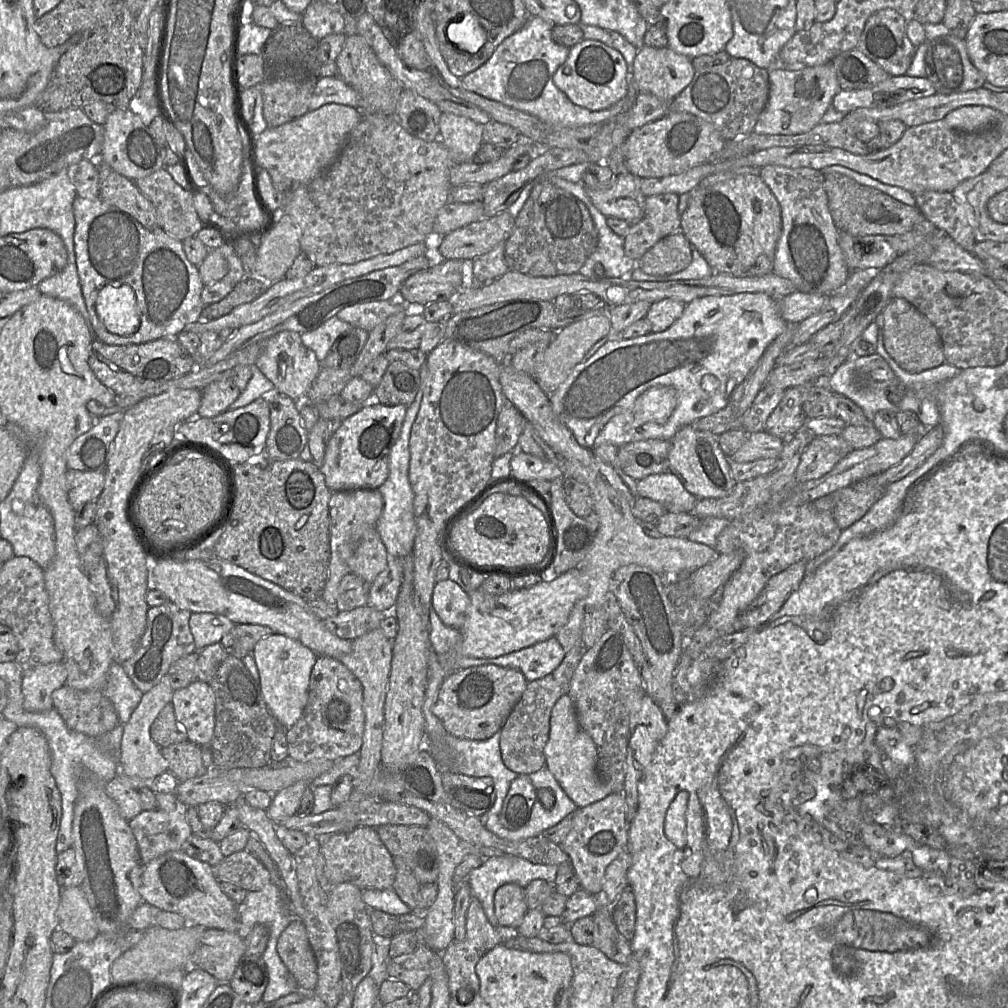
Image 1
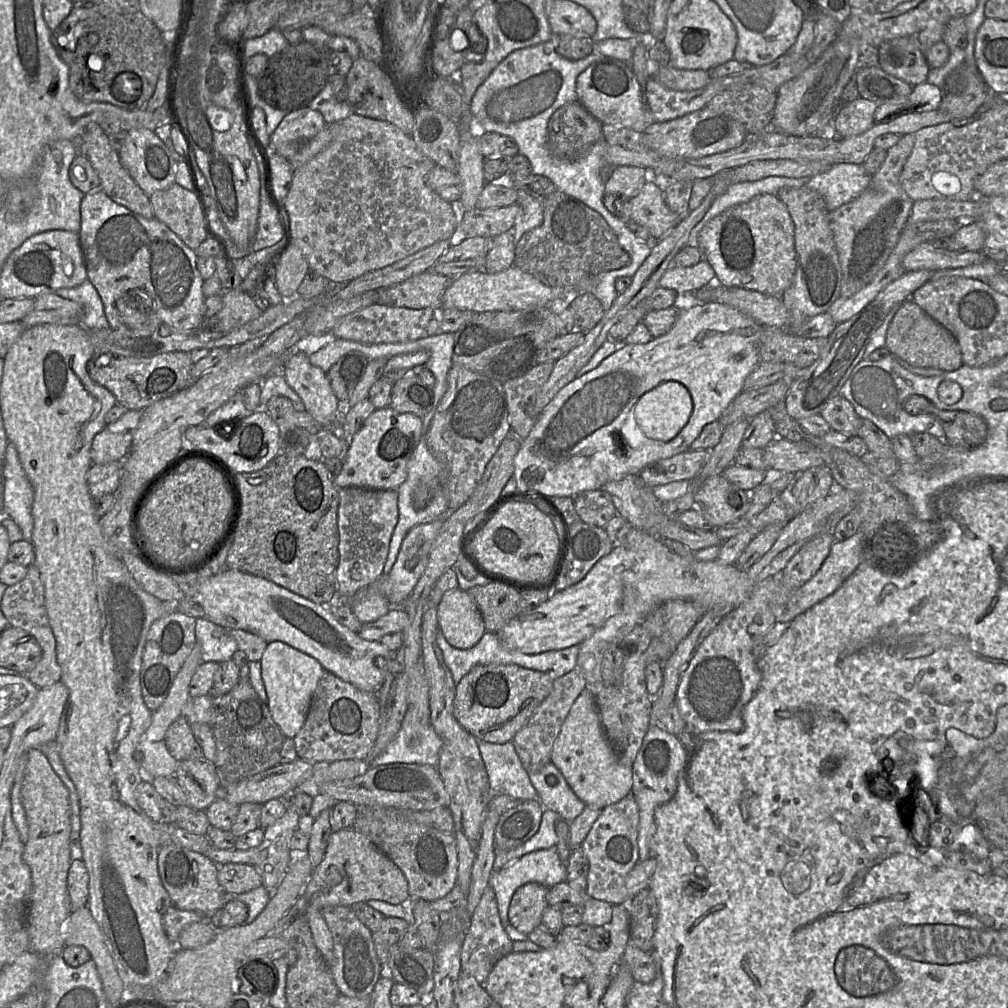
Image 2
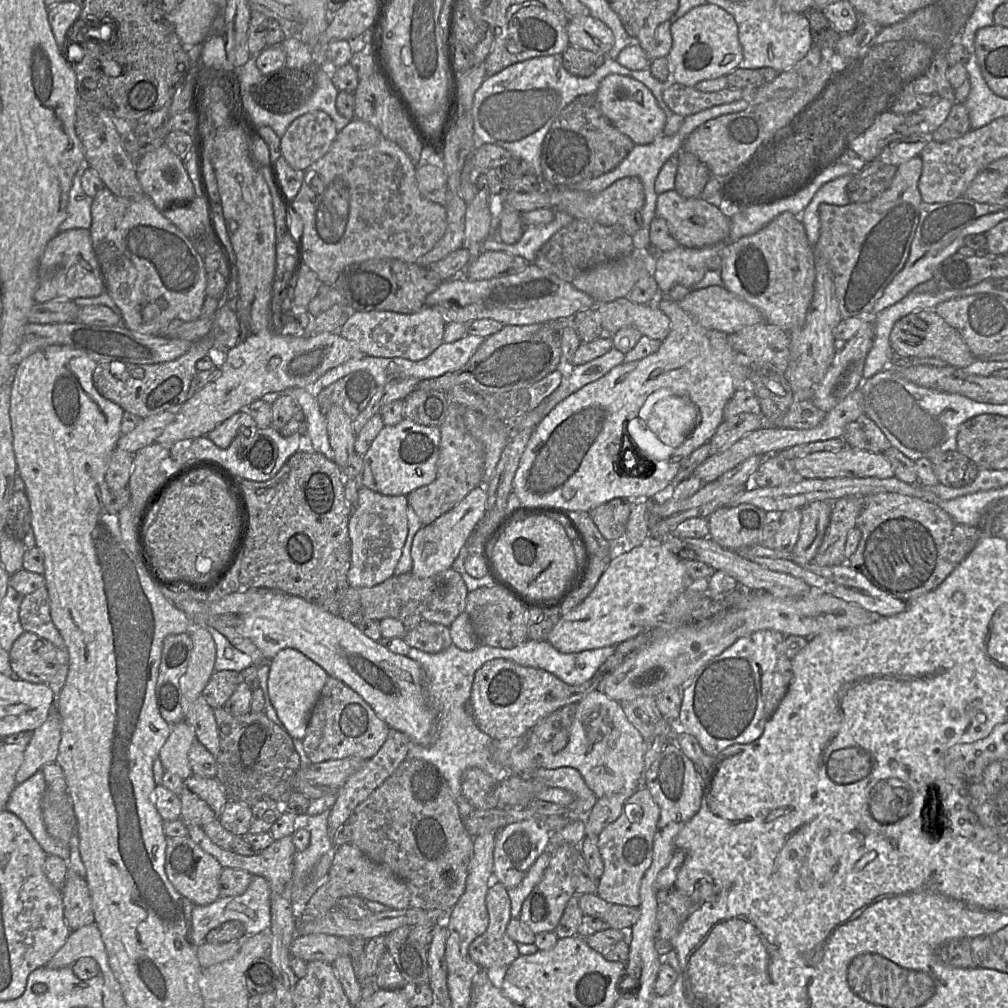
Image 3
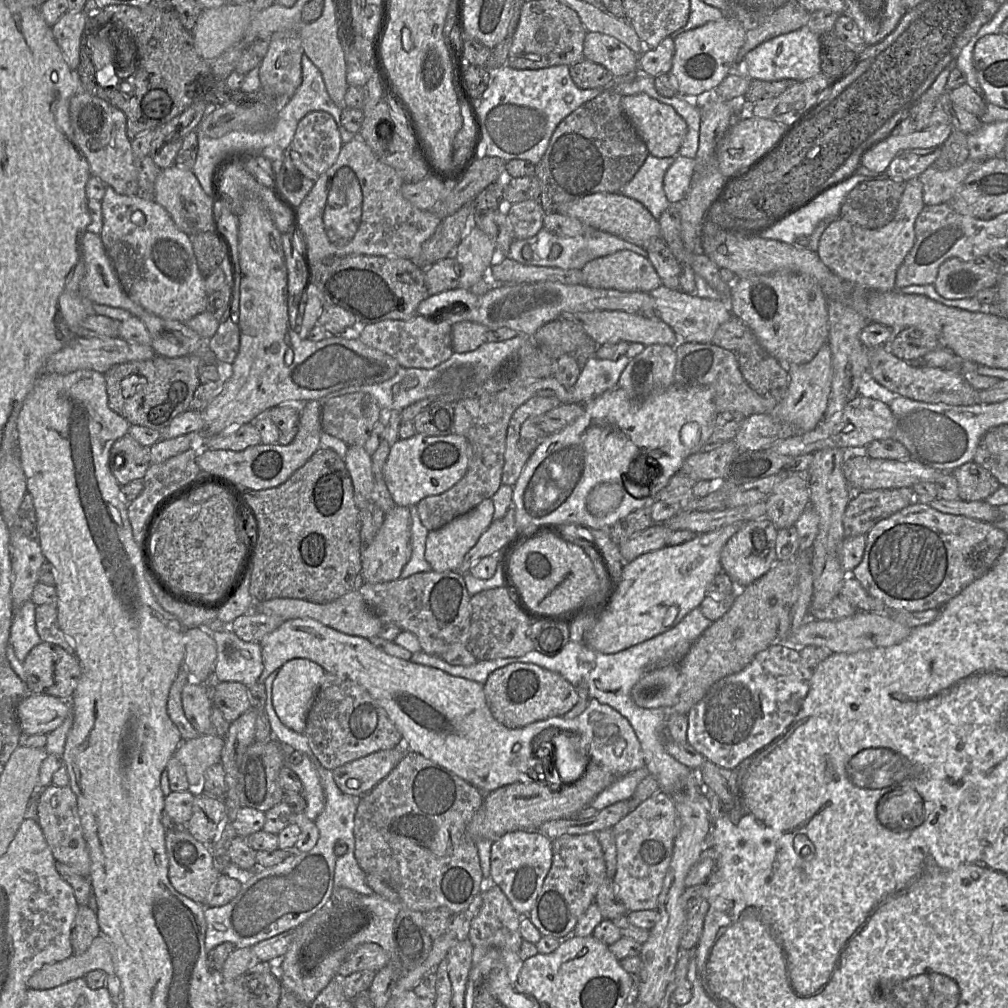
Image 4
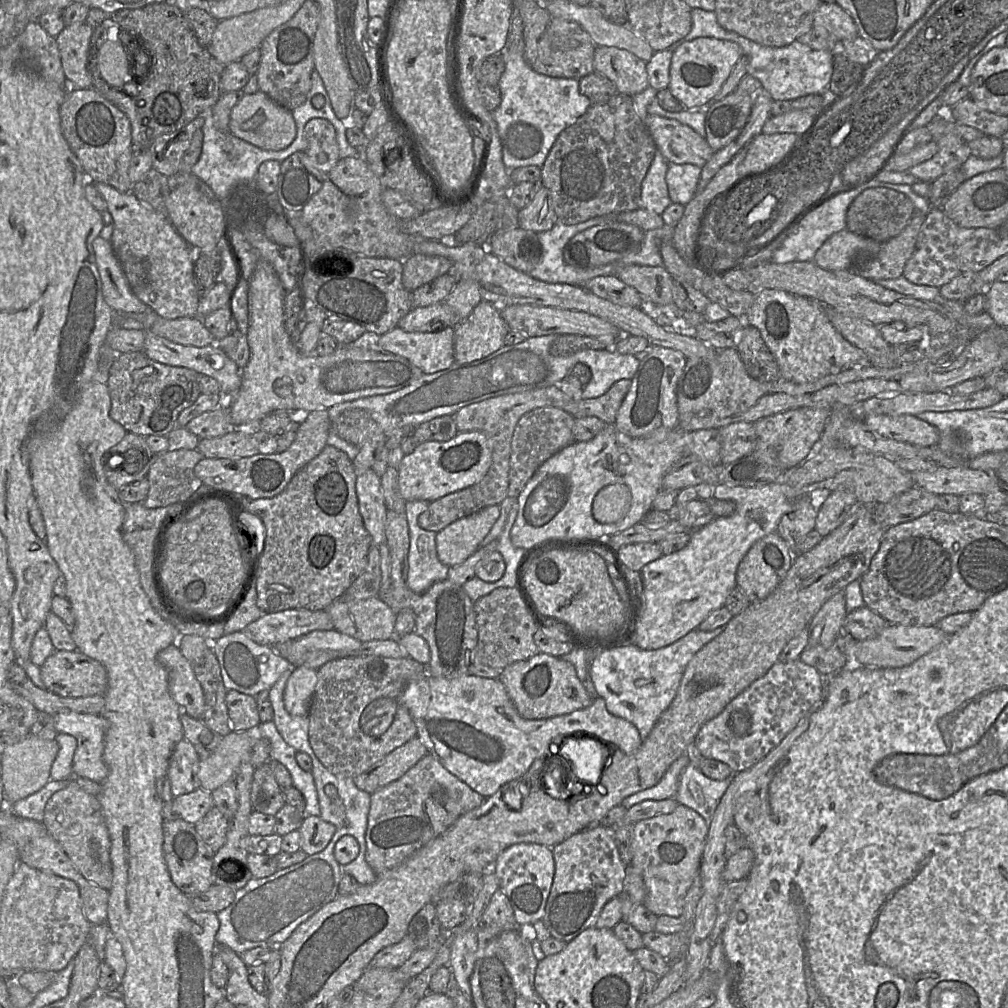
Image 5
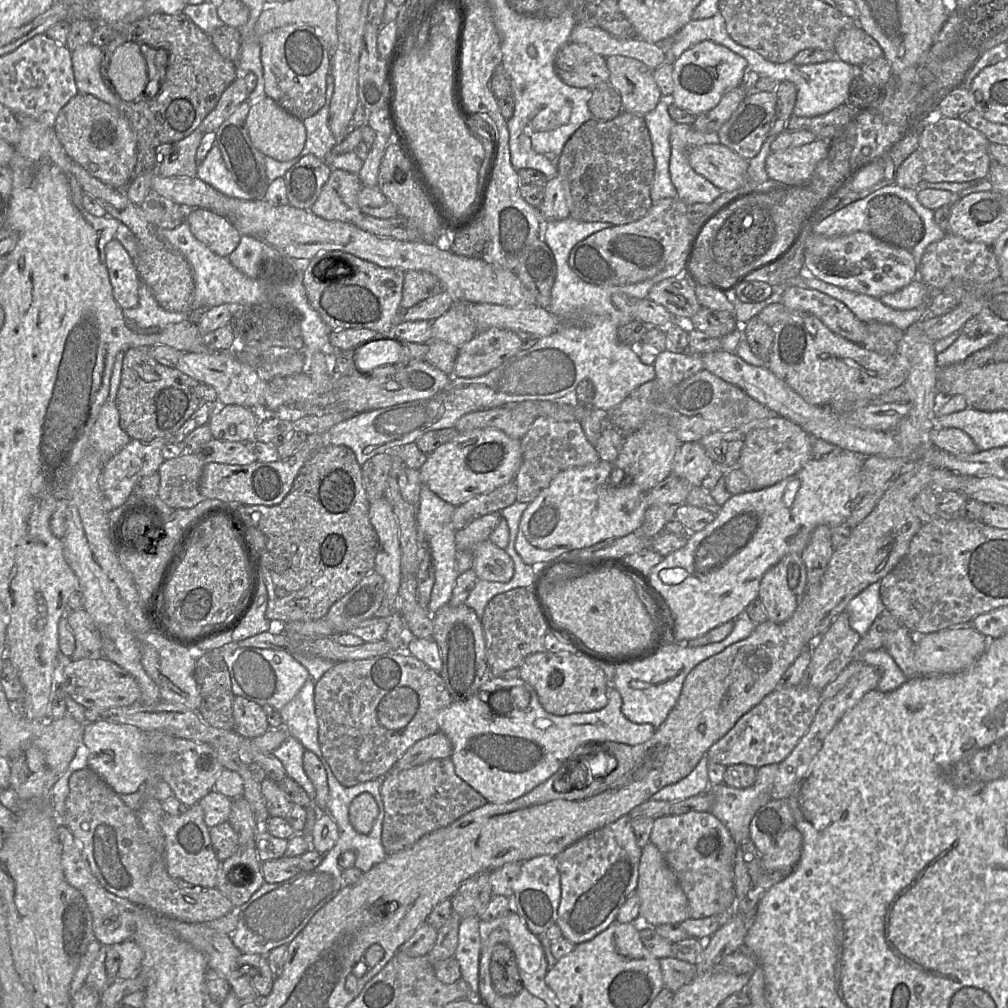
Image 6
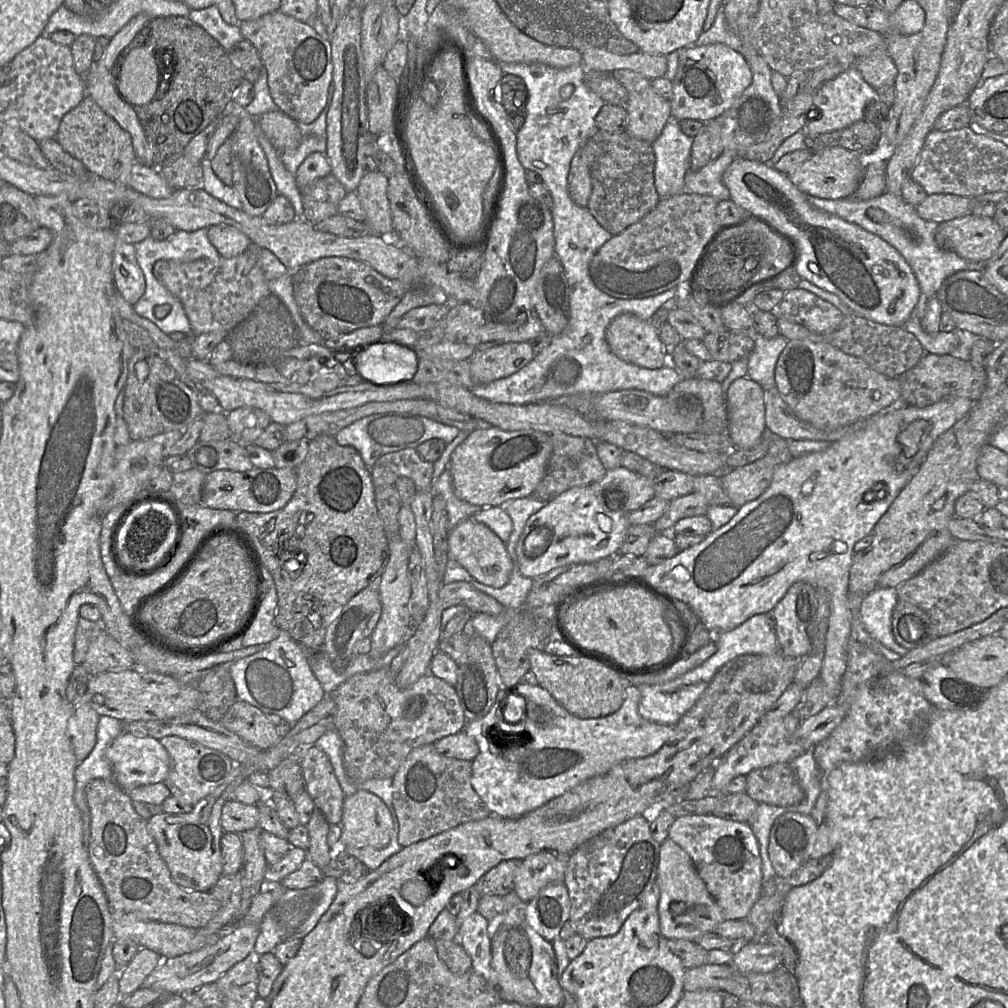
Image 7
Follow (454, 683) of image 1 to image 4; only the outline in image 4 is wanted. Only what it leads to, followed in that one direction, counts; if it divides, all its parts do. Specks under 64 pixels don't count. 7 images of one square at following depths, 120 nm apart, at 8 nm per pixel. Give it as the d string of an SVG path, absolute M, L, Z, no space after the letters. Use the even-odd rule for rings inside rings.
M512 663L493 671L483 685L494 718L510 729L552 717L564 717L578 702L576 689L560 674L531 663Z

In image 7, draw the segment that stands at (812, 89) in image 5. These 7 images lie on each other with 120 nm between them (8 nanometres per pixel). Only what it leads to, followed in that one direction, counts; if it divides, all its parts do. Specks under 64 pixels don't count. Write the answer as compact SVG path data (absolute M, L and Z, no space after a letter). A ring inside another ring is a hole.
M849 67L834 79L824 82L813 95L813 110L818 110L819 115L813 118L811 111L806 114L806 133L808 135L824 134L864 120L865 106L875 99L879 99L876 89L866 82L854 67Z

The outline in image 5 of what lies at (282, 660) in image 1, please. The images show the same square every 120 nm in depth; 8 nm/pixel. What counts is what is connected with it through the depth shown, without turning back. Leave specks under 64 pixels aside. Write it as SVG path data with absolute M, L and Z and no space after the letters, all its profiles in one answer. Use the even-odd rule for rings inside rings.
M297 666L291 670L283 694L285 709L291 715L309 715L317 681L315 669Z

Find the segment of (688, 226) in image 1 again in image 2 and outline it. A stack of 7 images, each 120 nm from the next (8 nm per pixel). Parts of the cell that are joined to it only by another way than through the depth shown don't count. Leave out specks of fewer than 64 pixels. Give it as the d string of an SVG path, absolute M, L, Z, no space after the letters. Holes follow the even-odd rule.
M761 194L721 212L702 228L697 247L713 267L716 282L724 287L743 288L782 298L793 282L796 269L795 227L786 205L777 195Z

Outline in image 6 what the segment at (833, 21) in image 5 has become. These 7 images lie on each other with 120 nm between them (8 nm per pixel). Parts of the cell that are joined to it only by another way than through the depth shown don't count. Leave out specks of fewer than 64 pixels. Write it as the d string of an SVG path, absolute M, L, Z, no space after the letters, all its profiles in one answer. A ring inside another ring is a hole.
M858 24L843 29L839 33L834 50L840 60L855 68L859 68L868 61L884 57L878 42L863 31Z

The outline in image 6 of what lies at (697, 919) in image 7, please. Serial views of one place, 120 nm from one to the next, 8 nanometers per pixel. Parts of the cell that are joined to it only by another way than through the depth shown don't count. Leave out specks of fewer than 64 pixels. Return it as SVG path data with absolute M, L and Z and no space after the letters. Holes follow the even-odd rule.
M651 843L642 848L635 893L640 901L639 920L644 925L650 927L664 924L680 925L683 921L691 918L687 897L675 874L669 868L658 848Z

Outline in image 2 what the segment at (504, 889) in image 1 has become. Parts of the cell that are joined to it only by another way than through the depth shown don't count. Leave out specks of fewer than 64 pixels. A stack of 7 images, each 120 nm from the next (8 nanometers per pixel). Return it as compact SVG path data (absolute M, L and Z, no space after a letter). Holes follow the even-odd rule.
M527 883L520 886L513 894L509 909L509 923L518 931L530 934L542 920L545 909L547 887L537 883Z

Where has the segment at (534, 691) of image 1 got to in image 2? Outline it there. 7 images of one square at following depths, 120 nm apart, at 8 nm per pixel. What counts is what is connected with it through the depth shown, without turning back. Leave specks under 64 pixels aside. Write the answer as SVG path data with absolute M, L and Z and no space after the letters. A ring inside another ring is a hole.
M579 667L554 679L551 693L540 704L523 728L517 732L512 743L523 768L528 772L540 770L547 763L551 762L550 757L554 742L572 705L585 689L586 680Z

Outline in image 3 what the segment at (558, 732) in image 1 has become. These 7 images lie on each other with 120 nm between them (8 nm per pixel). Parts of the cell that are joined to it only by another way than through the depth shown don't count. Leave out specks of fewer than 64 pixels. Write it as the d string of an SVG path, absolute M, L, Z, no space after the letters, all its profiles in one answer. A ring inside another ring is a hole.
M591 691L577 703L571 730L572 733L565 748L556 753L552 752L551 749L547 749L544 757L541 759L544 768L570 767L577 770L598 799L625 791L625 789L637 788L644 776L646 741L629 722L620 703L602 692Z

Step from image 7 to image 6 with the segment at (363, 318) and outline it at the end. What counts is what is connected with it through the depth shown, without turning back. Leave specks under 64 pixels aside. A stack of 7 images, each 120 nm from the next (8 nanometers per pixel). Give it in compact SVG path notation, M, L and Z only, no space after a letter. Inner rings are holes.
M335 251L318 253L302 264L302 272L308 302L330 331L367 328L378 336L387 336L400 321L404 271L383 268L349 253Z

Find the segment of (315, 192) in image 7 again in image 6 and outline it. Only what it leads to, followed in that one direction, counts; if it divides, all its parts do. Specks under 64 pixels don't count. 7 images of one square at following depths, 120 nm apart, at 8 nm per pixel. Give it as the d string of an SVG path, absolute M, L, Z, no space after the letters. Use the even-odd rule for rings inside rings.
M333 169L309 210L324 220L353 224L362 214L358 205L358 192L362 187L358 174Z

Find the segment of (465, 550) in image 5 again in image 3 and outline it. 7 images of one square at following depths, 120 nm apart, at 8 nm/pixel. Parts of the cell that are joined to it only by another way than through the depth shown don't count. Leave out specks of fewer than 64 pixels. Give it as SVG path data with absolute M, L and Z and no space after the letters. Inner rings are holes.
M485 484L473 489L460 503L435 521L423 525L415 534L411 545L411 573L419 578L428 578L452 568L461 549L483 519L487 503Z

